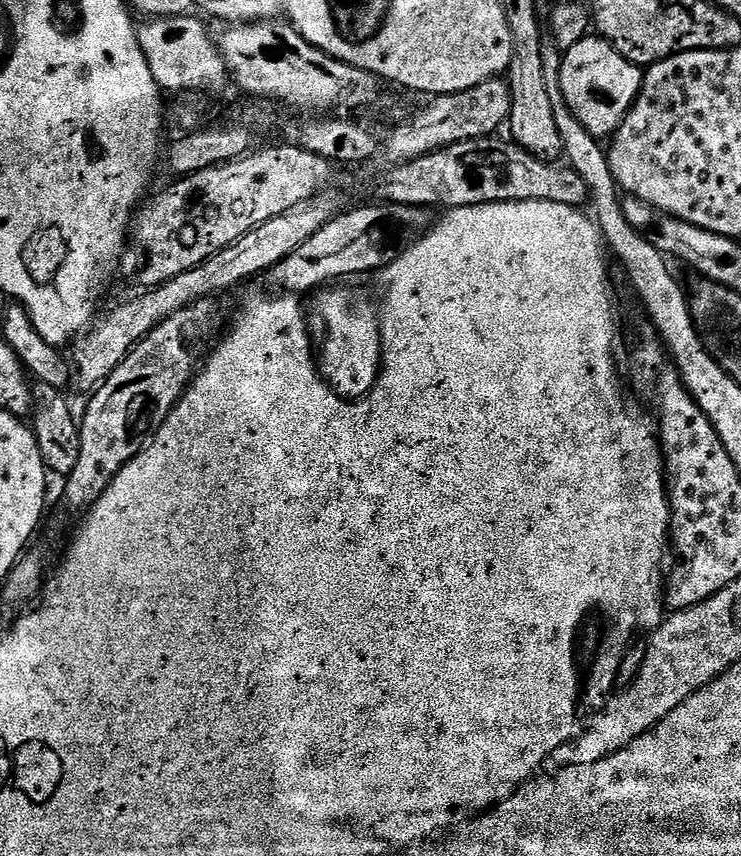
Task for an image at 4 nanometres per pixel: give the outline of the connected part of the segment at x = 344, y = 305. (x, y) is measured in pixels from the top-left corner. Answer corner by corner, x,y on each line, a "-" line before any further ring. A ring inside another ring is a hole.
325,287
314,296
320,340
324,343
324,349
318,352
318,367
340,397
353,401
367,396
380,375
380,318
377,305
372,305
362,293
340,287

